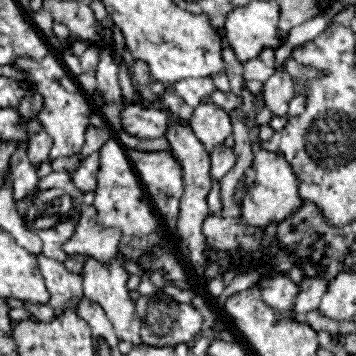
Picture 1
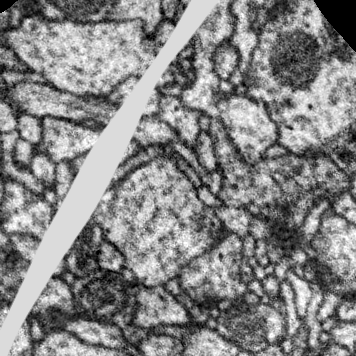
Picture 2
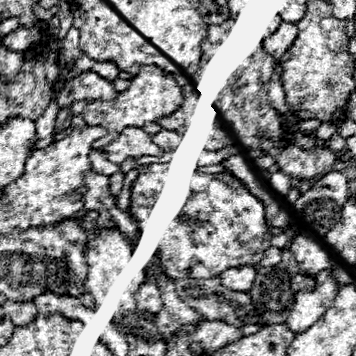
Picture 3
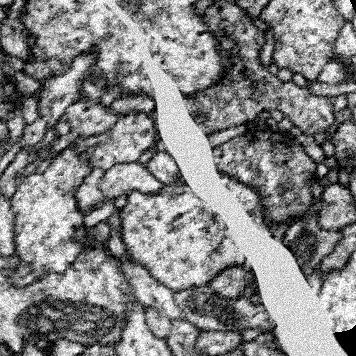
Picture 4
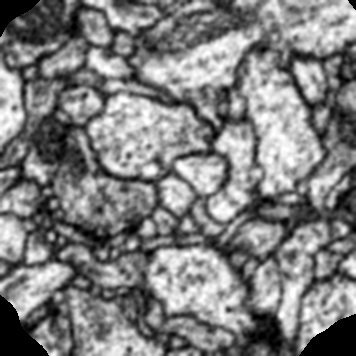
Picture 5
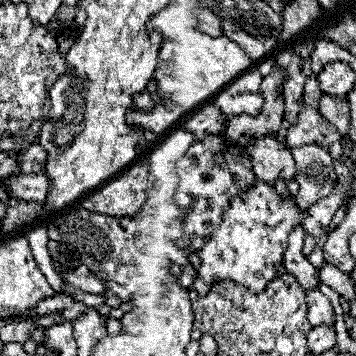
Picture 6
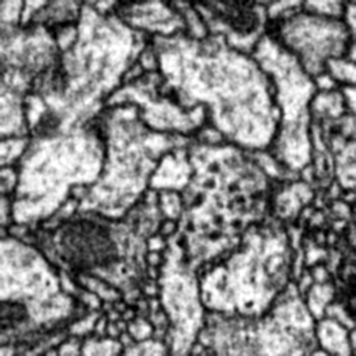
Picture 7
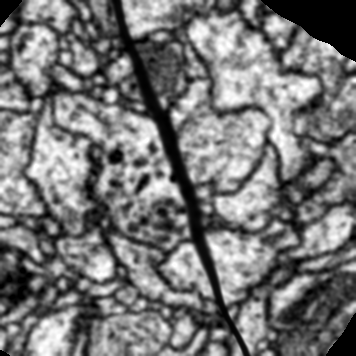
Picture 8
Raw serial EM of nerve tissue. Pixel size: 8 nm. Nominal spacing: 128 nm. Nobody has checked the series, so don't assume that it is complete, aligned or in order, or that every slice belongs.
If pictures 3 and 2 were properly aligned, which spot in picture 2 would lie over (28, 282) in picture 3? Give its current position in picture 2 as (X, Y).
(3, 92)

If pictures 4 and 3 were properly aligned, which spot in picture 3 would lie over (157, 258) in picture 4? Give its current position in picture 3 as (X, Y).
(172, 240)

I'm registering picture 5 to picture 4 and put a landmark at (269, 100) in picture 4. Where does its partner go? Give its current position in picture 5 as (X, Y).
(128, 265)

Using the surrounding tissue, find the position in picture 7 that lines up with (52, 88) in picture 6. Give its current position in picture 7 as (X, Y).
(45, 72)

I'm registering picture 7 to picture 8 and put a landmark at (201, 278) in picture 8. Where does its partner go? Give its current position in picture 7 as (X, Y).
(263, 116)

